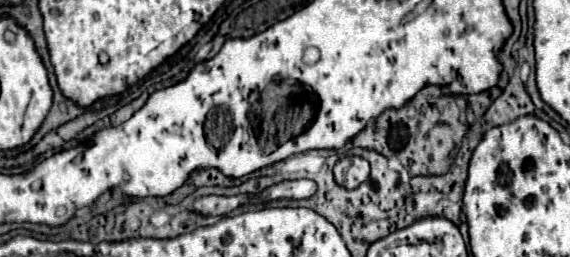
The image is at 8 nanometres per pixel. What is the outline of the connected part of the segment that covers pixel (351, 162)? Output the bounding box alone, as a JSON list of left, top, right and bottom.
[334,156,370,188]

